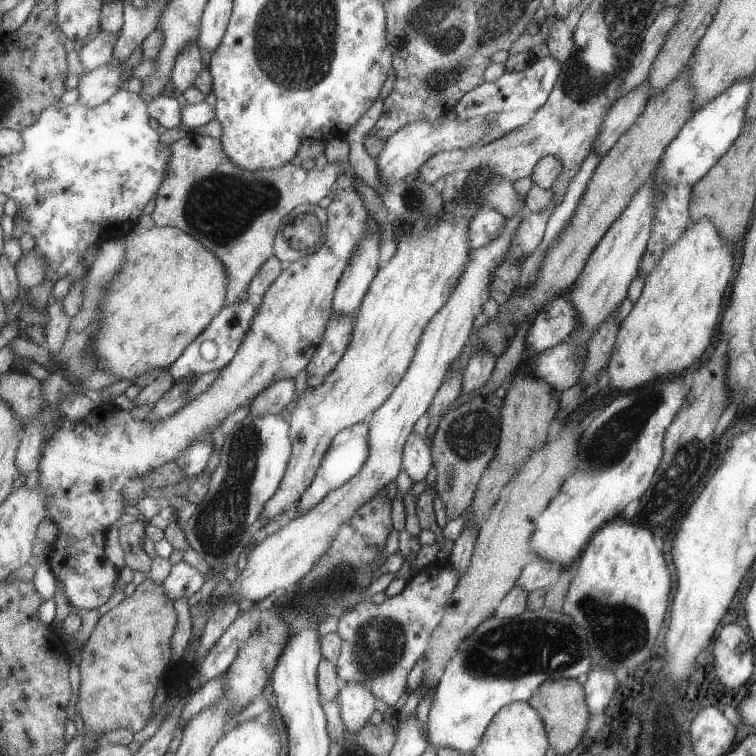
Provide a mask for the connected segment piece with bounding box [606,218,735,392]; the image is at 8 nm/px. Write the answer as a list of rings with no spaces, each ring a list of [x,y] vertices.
[[[703,218],[698,220],[698,222],[691,222],[688,227],[688,230],[684,232],[684,236],[675,244],[674,247],[668,248],[666,255],[660,259],[659,266],[656,267],[656,270],[652,272],[648,278],[646,278],[645,285],[643,287],[642,293],[636,303],[633,305],[632,309],[626,319],[621,323],[616,336],[614,348],[610,357],[610,360],[607,364],[606,376],[608,378],[608,387],[613,391],[620,392],[630,392],[651,380],[658,380],[654,376],[660,376],[660,374],[680,374],[682,370],[686,370],[696,358],[702,356],[702,352],[708,348],[714,336],[714,326],[718,326],[720,322],[720,310],[722,310],[722,296],[726,292],[726,286],[732,278],[732,272],[734,272],[734,245],[735,242],[730,242],[730,240],[724,240],[724,237],[720,236],[719,229],[715,227],[715,224],[712,224],[711,220],[708,218]]]

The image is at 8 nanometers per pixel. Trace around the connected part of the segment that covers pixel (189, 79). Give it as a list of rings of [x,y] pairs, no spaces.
[[[192,43],[176,59],[175,68],[171,74],[171,87],[182,92],[187,91],[198,78],[202,68],[202,54],[198,50],[198,44]]]

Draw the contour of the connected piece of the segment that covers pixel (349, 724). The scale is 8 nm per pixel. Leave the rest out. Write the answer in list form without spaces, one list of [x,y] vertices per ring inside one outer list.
[[[360,682],[341,685],[340,694],[335,701],[340,707],[341,719],[346,732],[362,731],[367,726],[366,720],[374,712],[372,691]]]

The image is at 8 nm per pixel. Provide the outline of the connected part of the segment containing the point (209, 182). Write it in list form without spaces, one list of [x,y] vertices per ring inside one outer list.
[[[189,132],[171,145],[173,159],[167,179],[150,214],[159,227],[176,227],[196,237],[215,253],[228,271],[227,305],[248,300],[252,279],[274,255],[277,228],[293,208],[304,203],[317,205],[331,194],[339,178],[340,164],[330,162],[318,170],[284,164],[272,170],[244,170],[232,164],[220,139]]]

